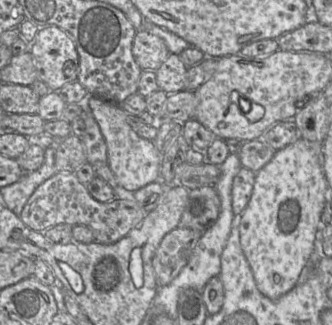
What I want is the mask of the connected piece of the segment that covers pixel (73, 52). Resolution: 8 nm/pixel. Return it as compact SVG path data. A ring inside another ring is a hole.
M39 28L29 52L37 70L37 80L44 82L51 92L77 80L79 55L73 40L61 28Z

